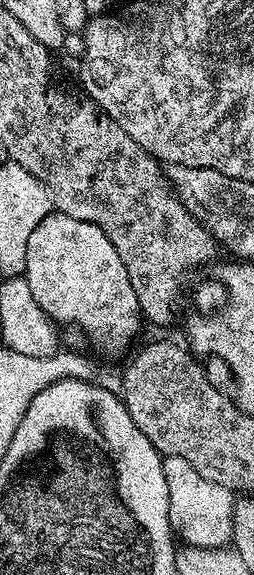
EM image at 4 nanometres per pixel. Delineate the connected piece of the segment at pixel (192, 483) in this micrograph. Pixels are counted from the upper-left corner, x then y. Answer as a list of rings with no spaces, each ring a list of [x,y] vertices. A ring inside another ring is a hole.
[[[177,455],[163,457],[163,474],[168,496],[168,520],[173,533],[195,548],[221,548],[232,539],[235,495],[224,486],[202,478],[190,462]]]

